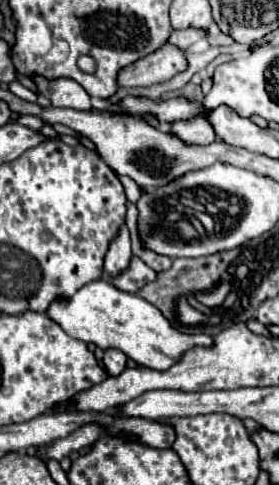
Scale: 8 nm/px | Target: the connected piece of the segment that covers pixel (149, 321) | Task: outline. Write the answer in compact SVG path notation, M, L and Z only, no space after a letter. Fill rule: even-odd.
M104 278L84 284L72 300L56 298L48 306L46 316L62 326L66 334L82 342L94 342L102 350L118 348L136 364L146 364L146 368L170 368L186 348L212 344L212 338L206 334L182 334L174 330L162 312L150 302L114 288Z

